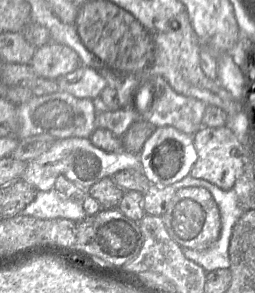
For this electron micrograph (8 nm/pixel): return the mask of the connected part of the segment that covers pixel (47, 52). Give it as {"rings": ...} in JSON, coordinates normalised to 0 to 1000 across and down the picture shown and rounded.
{"rings":[[[208,140],[145,164],[114,218],[153,263],[184,270],[227,270],[318,225],[282,164]]]}

